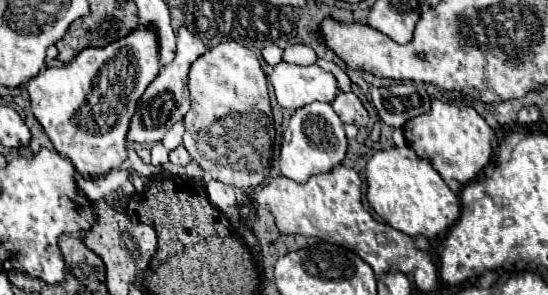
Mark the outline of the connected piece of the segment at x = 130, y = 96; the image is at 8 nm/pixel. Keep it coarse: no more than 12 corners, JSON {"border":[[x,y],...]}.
{"border":[[139,27],[27,81],[31,113],[77,173],[127,159],[157,77]]}

